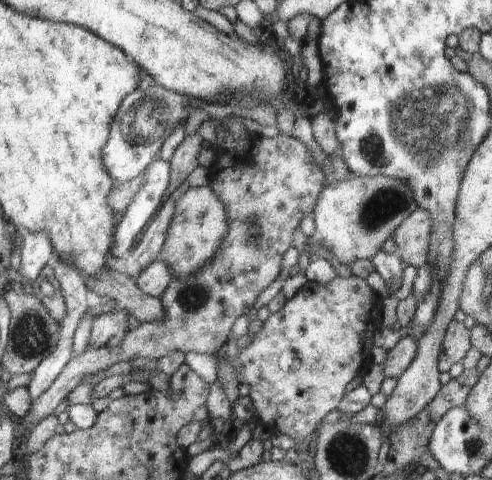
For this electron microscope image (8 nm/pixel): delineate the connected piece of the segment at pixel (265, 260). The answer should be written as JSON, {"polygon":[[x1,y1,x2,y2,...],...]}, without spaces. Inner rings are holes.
{"polygon":[[228,116,225,124,215,130,215,142,210,149,214,153,210,164,211,178,209,186,223,201,228,211,228,223,230,233,226,237,224,247,208,262,202,270,196,270,195,274,186,277,176,276,167,287,161,297,164,315,161,320,155,322,134,323,124,333,122,341,117,348,102,346,98,349,86,348,81,354,76,354,64,366,60,375,52,382,52,385,32,404,28,415,18,421,22,428,35,427,41,419,48,417,54,409,68,397,68,394,86,377,92,377,95,373,105,370,120,361,128,361,138,357,158,359,172,351,189,351,206,353,210,355,220,350,226,344,226,339,232,331,232,323,244,315,254,303,256,297,278,277,282,257,292,247,292,235,296,233,303,217,312,215,314,206,318,201,320,190,325,186,325,175,322,168,316,164,310,150,294,136,278,134,275,137,257,135,249,131,242,123,239,116]]}

